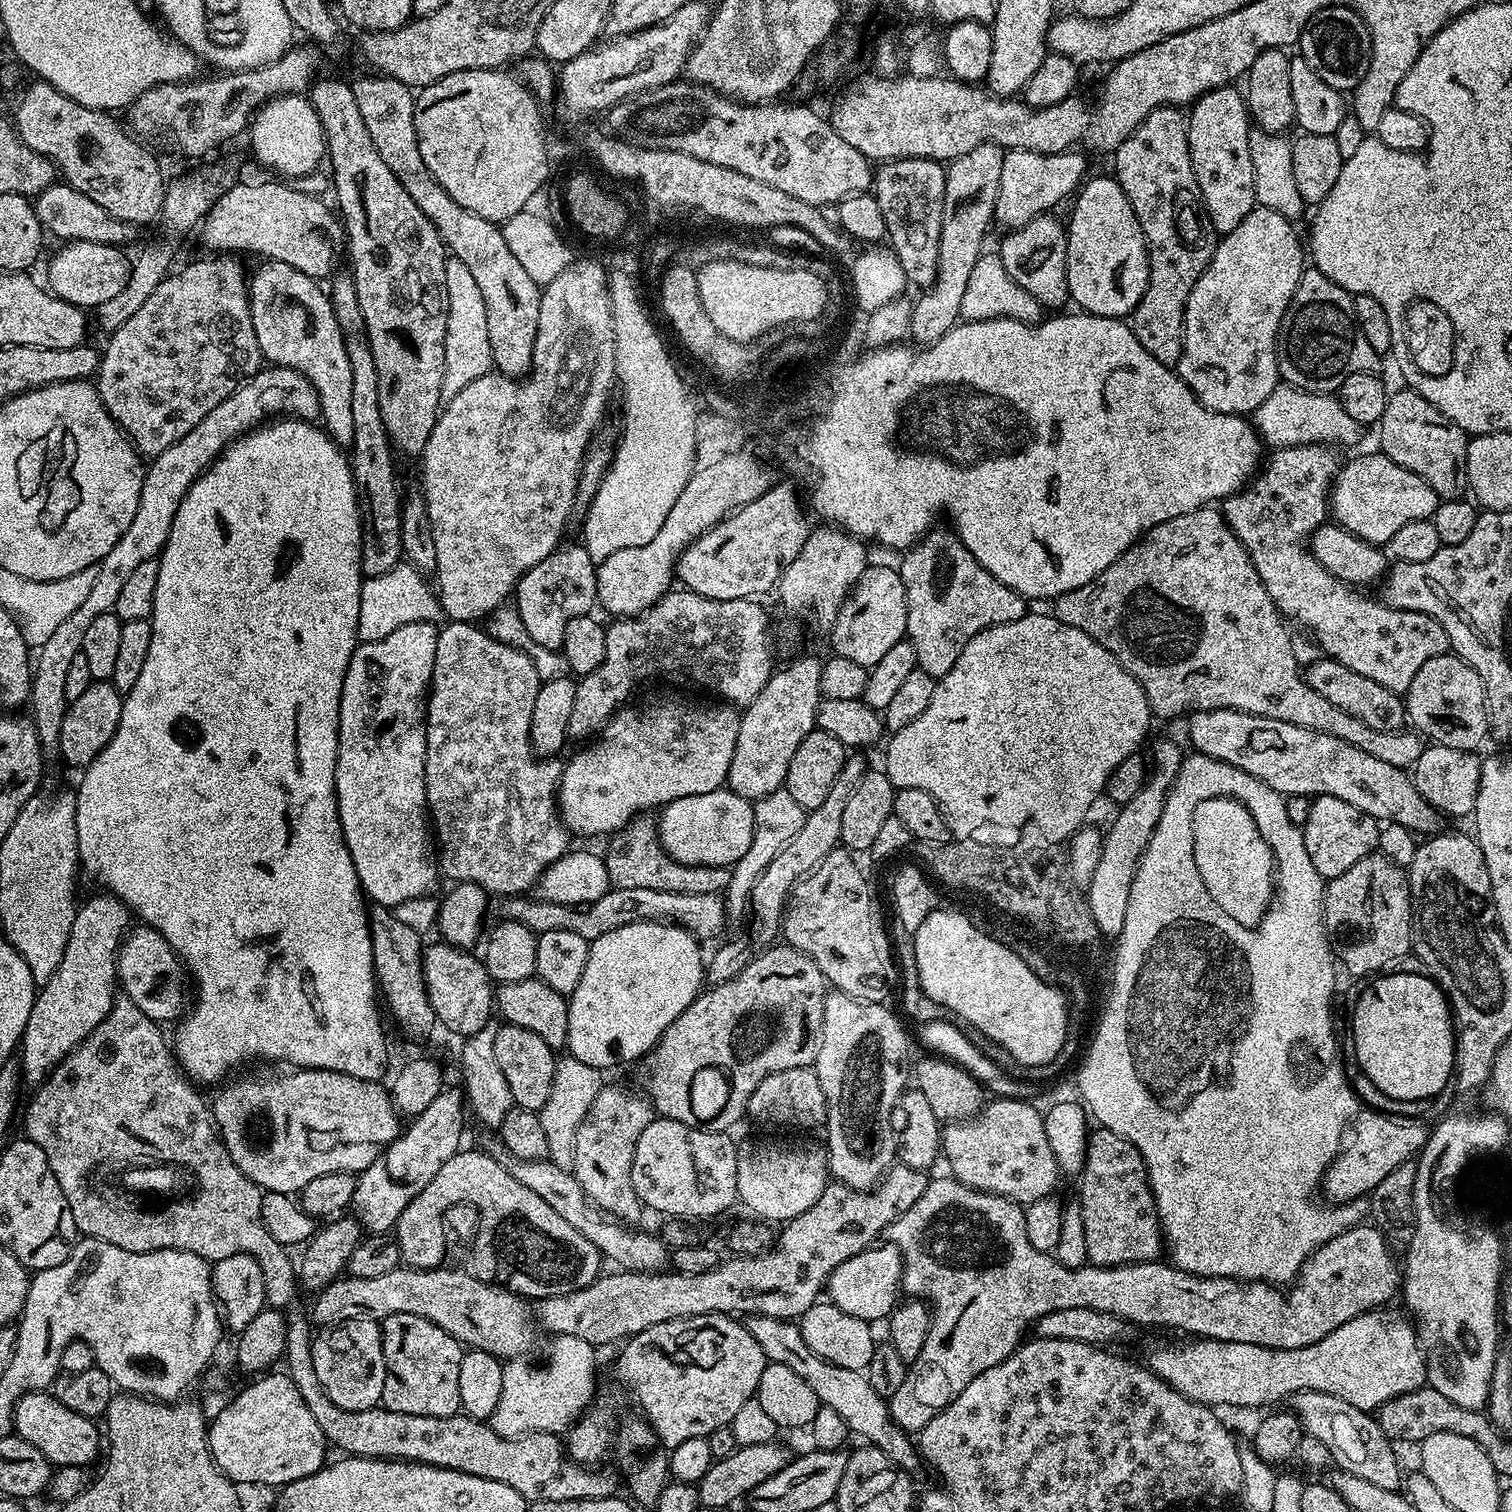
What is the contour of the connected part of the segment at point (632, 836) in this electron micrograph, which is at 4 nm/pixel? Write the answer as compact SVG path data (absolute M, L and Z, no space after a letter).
M641 814L626 827L613 832L607 841L608 853L603 853L611 887L627 889L649 889L672 892L723 893L731 881L727 867L712 868L709 865L684 865L668 856L660 844L657 821L651 815Z

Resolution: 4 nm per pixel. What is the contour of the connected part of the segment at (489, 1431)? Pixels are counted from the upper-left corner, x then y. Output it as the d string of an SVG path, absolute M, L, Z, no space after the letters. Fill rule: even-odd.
M117 995L112 1002L112 1009L108 1017L73 1052L68 1052L66 1058L57 1062L56 1067L52 1069L52 1073L44 1079L44 1083L33 1091L36 1093L33 1094L28 1109L26 1109L27 1104L23 1109L23 1135L27 1139L33 1140L42 1149L42 1154L46 1154L46 1162L50 1162L50 1170L54 1170L54 1178L58 1178L58 1186L62 1186L62 1194L70 1206L70 1214L74 1214L77 1233L94 1240L110 1242L114 1246L122 1246L122 1250L130 1250L131 1252L153 1252L154 1250L173 1248L174 1250L186 1250L190 1254L198 1254L202 1259L209 1262L230 1258L239 1252L250 1253L260 1263L260 1268L263 1270L265 1277L268 1277L264 1282L264 1299L267 1307L287 1310L286 1323L288 1329L284 1339L284 1355L282 1357L283 1363L288 1363L286 1374L294 1382L294 1386L298 1386L298 1394L302 1398L302 1402L306 1402L310 1414L314 1414L314 1422L318 1422L318 1430L322 1430L325 1441L331 1447L333 1444L334 1447L341 1448L344 1451L341 1453L347 1454L349 1457L365 1460L403 1460L405 1462L433 1464L435 1468L453 1468L459 1472L474 1474L478 1478L490 1478L494 1482L506 1482L506 1486L514 1486L514 1490L518 1490L518 1494L522 1494L522 1498L529 1502L537 1500L549 1500L550 1502L597 1500L598 1498L617 1495L622 1484L621 1477L615 1471L612 1473L608 1468L600 1468L604 1466L585 1466L583 1463L577 1463L568 1455L565 1441L555 1432L528 1432L524 1436L503 1436L492 1429L491 1423L475 1420L473 1416L457 1414L446 1418L434 1418L422 1414L398 1414L394 1410L383 1406L345 1406L343 1403L330 1399L324 1387L318 1382L318 1374L314 1374L314 1358L312 1357L314 1332L311 1332L313 1329L310 1327L309 1317L305 1313L303 1316L296 1308L288 1309L296 1300L296 1288L298 1289L297 1265L294 1260L288 1257L289 1249L285 1245L279 1244L268 1233L268 1227L264 1225L262 1189L253 1180L246 1178L242 1174L242 1170L238 1170L238 1166L232 1161L228 1151L224 1149L224 1143L218 1138L209 1105L195 1092L197 1089L174 1067L174 1056L170 1051L169 1041L168 1044L164 1041L160 1028L161 1025L157 1021L146 1018L146 1014L142 1014L142 1010L138 1010L138 1006L134 1006L134 1002L130 1002L128 996Z

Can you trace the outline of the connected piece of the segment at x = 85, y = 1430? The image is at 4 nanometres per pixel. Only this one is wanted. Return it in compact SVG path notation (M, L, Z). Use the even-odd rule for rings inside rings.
M27 1392L24 1397L16 1403L14 1413L14 1432L30 1446L35 1446L42 1450L51 1464L56 1468L65 1468L66 1466L76 1466L87 1469L88 1463L96 1456L100 1444L102 1448L102 1432L96 1429L97 1421L95 1419L74 1414L62 1402L58 1402L56 1397L43 1392Z

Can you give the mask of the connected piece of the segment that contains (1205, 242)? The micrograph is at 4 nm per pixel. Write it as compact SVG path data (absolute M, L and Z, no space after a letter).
M1176 106L1156 108L1116 148L1114 159L1114 179L1130 198L1148 247L1148 285L1132 312L1130 327L1146 354L1175 369L1184 349L1186 302L1218 243L1194 178L1185 113Z

